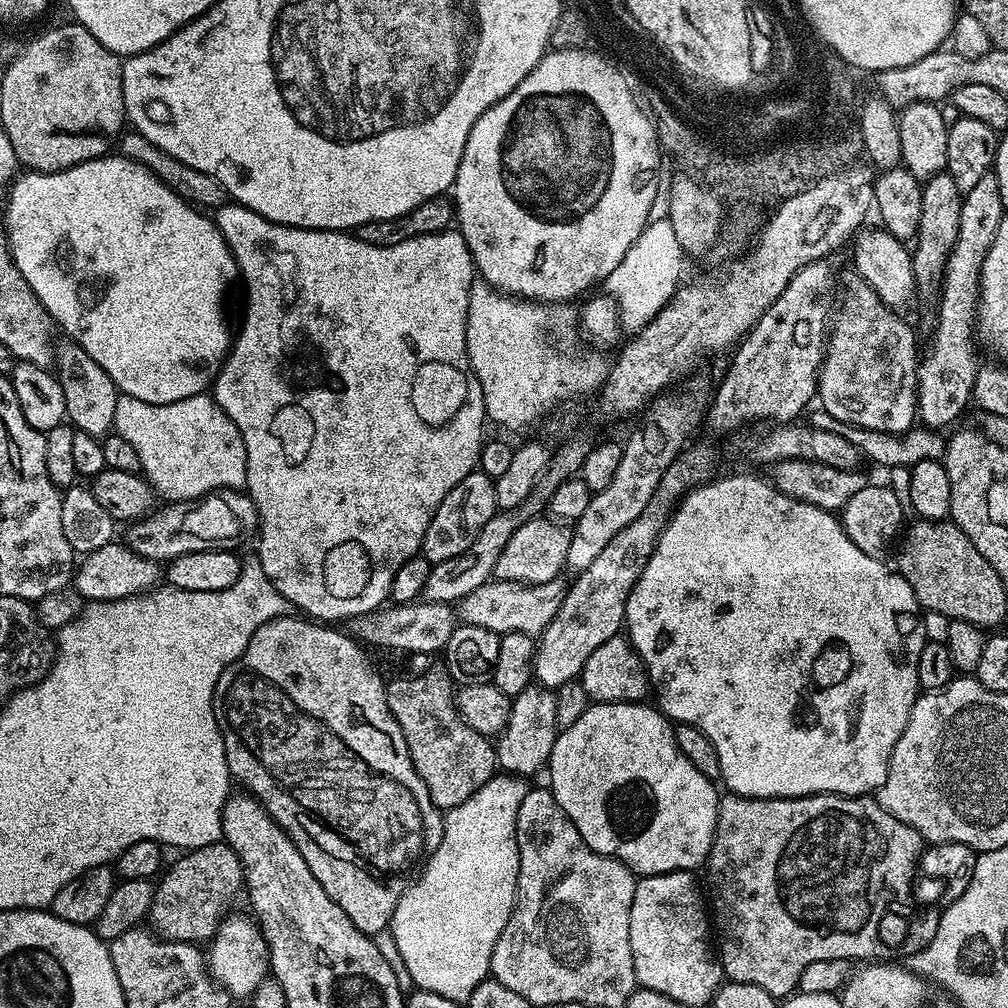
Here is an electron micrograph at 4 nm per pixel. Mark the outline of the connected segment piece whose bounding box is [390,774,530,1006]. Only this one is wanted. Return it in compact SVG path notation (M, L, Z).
M497 774L485 782L481 788L474 790L474 794L470 794L470 798L466 798L466 802L447 809L443 813L444 833L442 834L442 842L438 842L438 850L434 850L434 854L426 861L422 871L415 877L412 885L404 891L402 898L398 898L398 906L394 910L390 925L394 942L398 946L398 953L402 956L402 961L405 962L406 970L409 971L410 978L412 979L412 984L419 991L433 992L442 998L450 998L450 1002L458 1002L464 1006L467 1005L470 994L474 994L474 986L478 986L483 980L489 979L494 946L498 942L498 938L502 934L502 930L506 926L506 922L516 905L516 887L518 886L518 838L516 837L516 823L518 822L518 806L522 806L522 798L526 798L529 787L530 784L527 779L511 774Z

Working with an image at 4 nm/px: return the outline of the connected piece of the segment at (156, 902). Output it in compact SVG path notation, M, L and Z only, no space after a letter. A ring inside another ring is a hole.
M218 843L185 851L159 877L152 893L151 923L169 940L211 941L229 915L228 907L246 888L244 867L229 844Z

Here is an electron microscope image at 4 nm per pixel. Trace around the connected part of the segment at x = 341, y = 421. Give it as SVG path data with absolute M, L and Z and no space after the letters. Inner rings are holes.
M225 202L216 208L214 219L222 238L228 243L228 249L232 251L232 256L236 260L239 279L244 279L244 288L248 291L248 305L244 308L244 321L240 324L240 333L237 336L235 333L228 354L224 358L224 365L221 366L220 373L216 375L210 392L217 406L230 417L234 426L238 426L238 430L242 434L242 442L246 446L246 478L248 479L246 491L252 497L256 511L260 513L258 541L260 540L260 568L264 571L263 579L275 586L291 602L293 609L301 608L304 611L301 613L313 621L336 622L332 620L348 620L351 616L367 617L369 614L375 613L389 599L388 591L394 582L394 574L398 574L398 566L402 566L402 562L406 562L411 556L420 552L422 538L426 534L426 526L430 526L430 518L434 518L434 510L438 510L442 498L446 498L446 494L450 494L450 490L454 490L454 486L458 486L458 482L462 482L462 478L466 478L466 474L477 471L480 462L480 448L486 439L484 399L482 398L482 386L478 386L478 378L472 372L466 350L468 291L474 279L472 251L466 246L464 236L458 230L410 238L406 242L398 242L398 246L370 246L370 242L362 242L355 234L349 234L344 230L288 228L284 224L275 224L262 218L262 214L235 202Z

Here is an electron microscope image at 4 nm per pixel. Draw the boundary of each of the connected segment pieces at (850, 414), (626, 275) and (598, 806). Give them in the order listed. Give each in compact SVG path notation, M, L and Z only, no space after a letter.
M865 280L853 281L830 324L824 362L817 377L818 400L821 409L844 423L903 435L917 419L916 336L910 325L894 317L897 315L881 303Z
M666 218L649 219L647 226L638 234L638 238L626 250L626 258L614 266L606 281L607 295L620 305L622 324L625 329L639 330L646 325L670 302L682 283L680 275L684 272L686 257L682 246L678 246L678 237L674 226Z
M589 703L582 718L557 735L547 772L558 806L566 810L586 846L598 854L620 860L637 877L696 870L707 861L716 833L721 793L716 792L714 781L701 774L690 763L690 758L678 750L673 721L651 703Z

